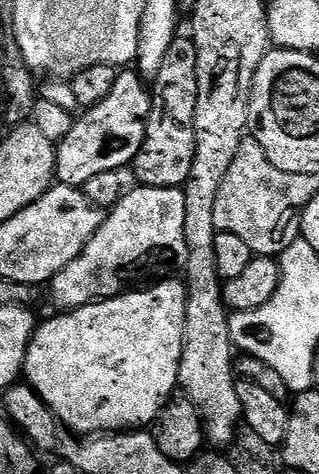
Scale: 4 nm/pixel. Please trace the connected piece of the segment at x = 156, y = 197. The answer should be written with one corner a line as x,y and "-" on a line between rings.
148,185
134,188
128,188
122,199
111,206
81,255
77,255
77,259
73,259
65,271
50,281
49,290
55,300
56,310
70,311
91,305
94,301
108,301
111,297
118,297
125,289
123,272
133,268
154,249
164,249
173,260
186,262
185,195
182,188
162,189

